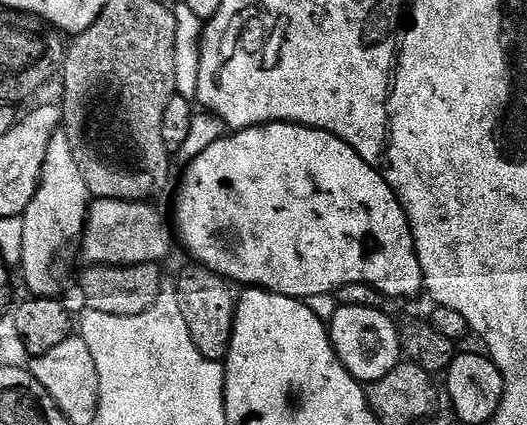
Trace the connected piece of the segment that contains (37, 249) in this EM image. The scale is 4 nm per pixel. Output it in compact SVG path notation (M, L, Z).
M59 130L47 146L47 158L41 171L41 185L35 190L35 198L20 217L21 259L19 267L25 275L25 284L29 287L28 295L33 298L53 298L58 295L61 284L57 281L57 255L82 235L86 217L89 215L91 197L79 174L79 166L71 154L71 144L67 134Z

